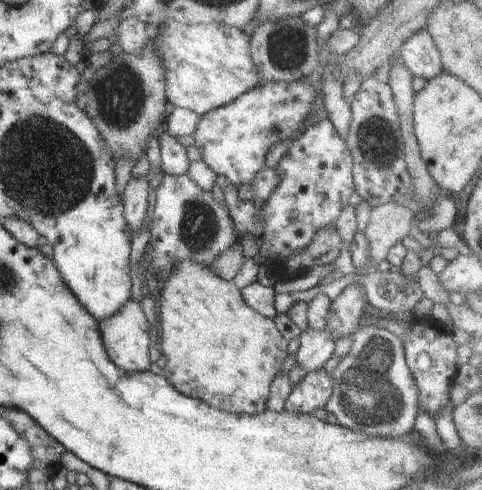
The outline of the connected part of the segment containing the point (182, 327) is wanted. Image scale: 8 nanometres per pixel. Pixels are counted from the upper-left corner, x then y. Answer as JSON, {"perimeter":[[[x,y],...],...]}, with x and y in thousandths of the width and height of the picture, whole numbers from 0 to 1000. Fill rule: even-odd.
{"perimeter":[[[380,531],[371,535],[365,551],[351,563],[351,569],[342,576],[340,588],[334,596],[332,629],[326,631],[330,643],[328,669],[334,678],[334,708],[332,716],[344,727],[349,739],[346,757],[338,765],[346,771],[346,780],[353,782],[369,800],[380,806],[411,814],[425,820],[432,829],[456,835],[471,843],[494,843],[504,847],[521,847],[537,841],[548,841],[554,835],[552,818],[560,800],[562,780],[571,773],[571,767],[583,757],[585,741],[598,722],[598,694],[585,688],[585,682],[573,669],[568,655],[562,649],[535,641],[529,633],[523,633],[510,614],[504,610],[500,592],[485,582],[483,573],[461,571],[454,563],[448,563],[436,547],[423,541],[411,539],[396,531]]]}

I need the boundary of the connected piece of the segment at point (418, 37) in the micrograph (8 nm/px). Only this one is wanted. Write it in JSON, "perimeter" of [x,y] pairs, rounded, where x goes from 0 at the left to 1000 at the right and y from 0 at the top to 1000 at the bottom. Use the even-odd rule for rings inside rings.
{"perimeter":[[[884,57],[861,65],[836,90],[834,110],[836,127],[857,155],[876,157],[886,167],[919,145],[911,102]]]}

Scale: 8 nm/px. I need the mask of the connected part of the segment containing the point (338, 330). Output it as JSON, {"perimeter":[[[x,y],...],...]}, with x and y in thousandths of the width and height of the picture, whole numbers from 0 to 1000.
{"perimeter":[[[730,578],[687,616],[683,635],[674,643],[674,669],[695,696],[734,680],[759,614],[755,584],[747,578]]]}

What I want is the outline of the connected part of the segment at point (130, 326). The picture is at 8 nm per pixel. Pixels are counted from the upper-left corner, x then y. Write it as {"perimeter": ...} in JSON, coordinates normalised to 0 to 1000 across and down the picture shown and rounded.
{"perimeter":[[[272,608],[247,629],[245,637],[239,637],[239,643],[205,657],[205,676],[224,731],[245,751],[257,753],[268,761],[311,757],[313,739],[307,722],[311,710],[307,706],[311,706],[313,696],[309,665],[311,659],[305,655],[288,618]]]}

